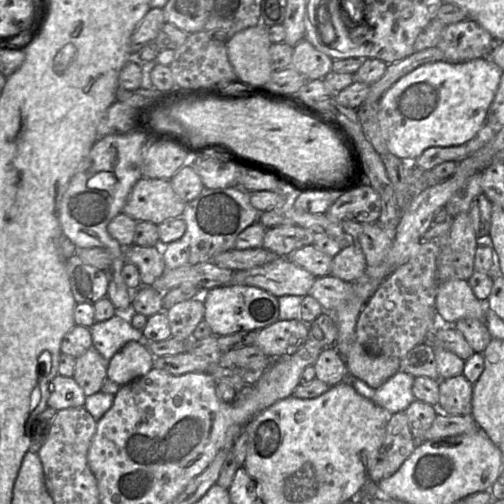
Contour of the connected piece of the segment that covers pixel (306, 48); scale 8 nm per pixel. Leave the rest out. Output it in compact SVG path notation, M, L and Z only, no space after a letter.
M306 39L294 47L291 67L301 73L307 80L324 79L332 71L334 60L317 50Z

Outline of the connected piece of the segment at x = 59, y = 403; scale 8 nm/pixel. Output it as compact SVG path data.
M56 375L50 382L47 405L55 410L84 406L86 395L73 376Z

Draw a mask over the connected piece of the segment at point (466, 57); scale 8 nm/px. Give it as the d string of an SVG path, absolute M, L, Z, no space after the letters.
M463 21L446 25L436 45L447 62L462 63L477 58L489 57L496 41L491 34L475 21Z

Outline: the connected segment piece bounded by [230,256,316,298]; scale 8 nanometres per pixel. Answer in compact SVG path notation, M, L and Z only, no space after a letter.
M278 256L274 260L246 270L234 271L230 285L247 285L261 288L278 297L309 294L316 277L289 257Z

